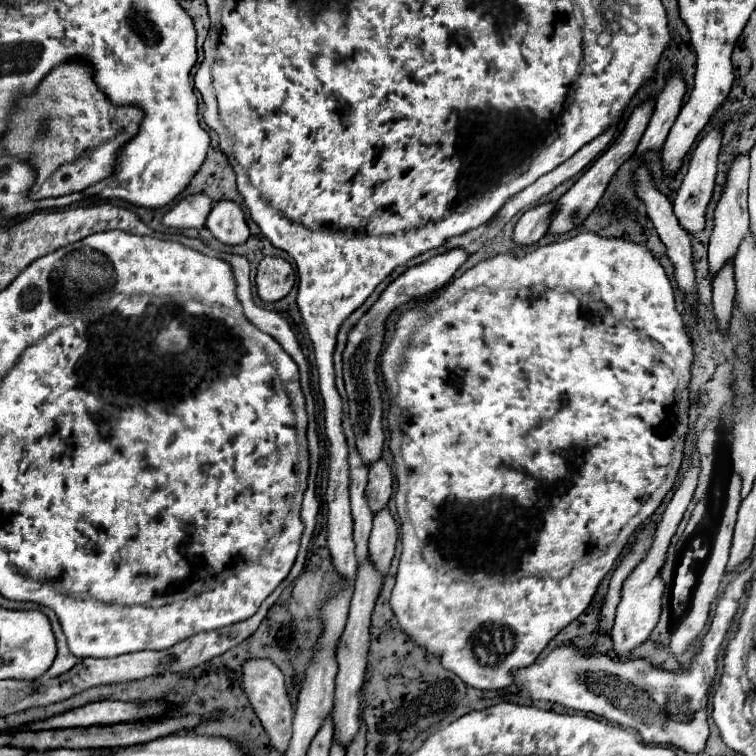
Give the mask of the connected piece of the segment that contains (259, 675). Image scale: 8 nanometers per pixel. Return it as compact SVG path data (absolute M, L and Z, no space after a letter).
M249 658L243 662L241 688L247 694L255 714L259 716L259 720L265 728L265 732L269 734L271 744L283 754L289 746L289 740L291 740L291 720L293 720L293 708L291 708L289 698L287 698L283 672L267 658Z

